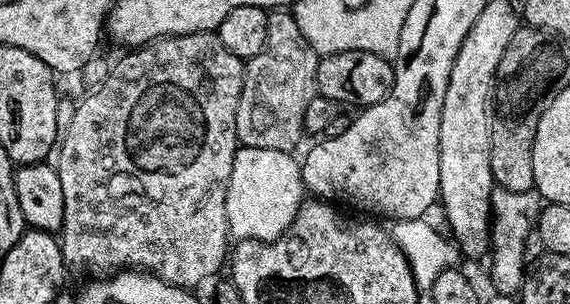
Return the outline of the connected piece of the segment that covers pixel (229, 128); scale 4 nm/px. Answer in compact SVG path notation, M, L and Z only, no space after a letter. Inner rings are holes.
M200 30L194 34L170 34L167 38L155 38L151 42L145 43L125 52L125 55L118 60L113 66L113 71L106 76L101 82L101 87L94 94L89 94L77 107L73 110L73 115L69 118L69 127L64 127L63 133L59 138L59 149L56 151L55 169L59 176L59 188L63 188L63 224L59 231L59 241L61 243L61 251L65 257L66 263L70 267L78 266L81 270L105 270L101 272L117 272L122 268L136 268L142 272L153 274L156 278L161 278L165 282L170 282L173 286L183 286L186 288L197 288L200 282L205 282L217 269L226 261L227 255L231 250L231 235L229 225L227 224L227 208L225 207L225 197L227 196L227 184L231 180L231 168L235 160L235 152L239 148L236 134L236 109L239 108L240 93L243 92L245 80L246 63L239 56L235 56L235 52L231 52L231 48L227 48L227 44L223 44L223 40L216 34L208 30Z

